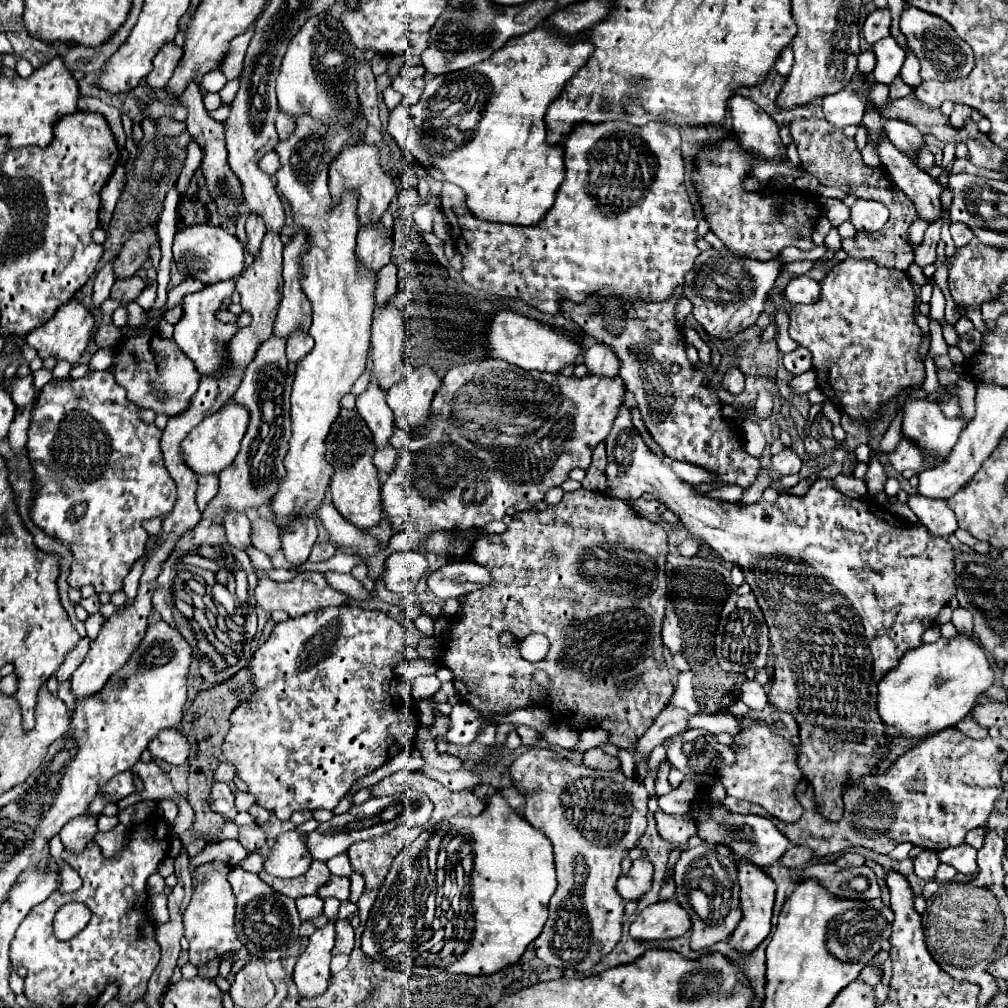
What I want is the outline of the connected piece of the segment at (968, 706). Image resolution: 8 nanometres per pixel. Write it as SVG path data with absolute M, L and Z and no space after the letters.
M958 632L954 638L938 638L938 640L932 642L932 644L922 644L922 646L918 646L916 650L904 654L902 660L900 660L900 664L898 664L892 672L888 672L888 676L884 676L884 678L886 678L886 680L880 682L880 688L878 688L878 712L880 712L880 718L882 718L888 726L894 726L900 736L906 736L906 738L926 738L926 736L930 736L930 734L934 734L934 732L940 732L940 730L948 728L948 726L956 726L962 718L966 718L966 714L978 704L976 700L980 698L980 694L984 694L984 692L994 684L994 668L992 668L988 656L986 656L986 650L982 648L982 644L976 642L974 638L970 638L968 634Z

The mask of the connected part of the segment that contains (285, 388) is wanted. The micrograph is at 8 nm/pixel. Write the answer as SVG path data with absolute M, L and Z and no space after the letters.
M270 336L258 348L234 396L238 404L248 406L252 416L250 416L248 434L242 440L242 448L236 460L220 472L220 490L204 510L204 518L210 520L212 524L224 524L224 516L230 510L246 514L246 510L250 508L258 510L260 506L268 506L272 496L278 492L280 482L286 476L284 456L288 452L288 442L292 438L288 400L290 400L294 376L288 372L288 360L284 348L286 348L286 340Z

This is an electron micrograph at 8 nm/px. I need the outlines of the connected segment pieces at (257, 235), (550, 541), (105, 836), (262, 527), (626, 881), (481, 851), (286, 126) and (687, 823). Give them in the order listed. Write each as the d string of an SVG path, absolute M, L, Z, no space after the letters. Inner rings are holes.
M252 214L246 220L246 248L248 248L252 258L260 256L260 244L262 244L264 234L266 234L264 224L260 224L260 218L256 214Z
M576 490L576 492L566 492L562 502L556 506L548 506L544 512L518 512L514 514L514 518L508 524L508 530L504 534L492 534L488 536L488 540L480 540L480 544L476 544L476 552L472 552L472 556L468 556L470 560L476 560L480 564L484 564L484 568L490 570L492 574L492 584L488 588L480 588L474 590L466 596L462 608L464 608L464 616L462 618L454 618L450 622L450 640L448 644L444 644L446 652L442 652L442 656L438 656L438 662L450 670L454 670L454 686L460 694L460 698L464 702L468 702L470 706L478 708L482 714L508 714L516 708L524 708L530 704L544 704L554 712L554 716L560 718L560 710L570 714L572 718L580 718L582 722L576 720L568 720L572 726L576 728L590 728L590 726L600 726L604 730L608 730L612 734L610 744L618 746L618 748L626 748L626 750L634 750L636 740L650 728L650 724L656 720L658 712L664 710L664 706L670 700L670 694L674 692L674 684L672 684L672 676L666 668L666 660L662 656L662 638L660 638L660 630L662 630L662 618L664 618L664 608L666 608L666 556L668 556L668 542L666 542L666 532L658 522L652 522L644 516L640 516L626 500L618 500L612 498L604 492L594 492L594 490ZM500 632L512 632L516 634L518 640L524 640L526 634L544 634L550 640L550 652L544 660L540 662L528 662L520 656L520 648L512 646L512 648L502 648L498 644L498 634ZM536 670L544 670L550 678L550 698L542 698L542 688L532 680L532 674ZM634 672L640 672L640 684L636 684L636 688L632 688L632 692L624 692L624 696L616 696L616 690L612 688L612 684L616 684L616 680L628 680L628 676L634 676Z
M118 824L114 830L110 832L98 832L98 836L94 838L94 842L100 846L102 856L106 858L114 858L116 854L120 854L126 848L126 840L124 840L124 824Z
M260 518L252 524L252 544L262 550L268 556L274 556L276 552L280 552L280 534L278 534L278 526Z
M638 858L632 862L632 868L626 876L620 876L616 888L624 900L638 900L652 888L652 876L654 876L654 866Z
M492 796L486 808L478 816L454 816L448 820L452 828L462 828L472 840L474 868L472 868L472 908L474 908L474 936L464 954L456 956L454 974L490 974L520 960L526 946L542 932L548 916L548 902L556 890L554 854L548 836L528 824L518 812L514 812L502 796Z
M278 110L276 114L276 129L280 140L286 140L294 131L294 116L286 114L284 110Z
M660 808L654 814L654 818L656 818L656 824L658 824L660 836L666 838L668 842L672 842L676 848L686 850L688 838L696 834L694 820L688 814L684 814L684 816L672 816L672 814L666 814Z

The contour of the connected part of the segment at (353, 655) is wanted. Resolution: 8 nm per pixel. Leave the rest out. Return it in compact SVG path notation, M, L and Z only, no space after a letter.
M328 606L316 612L308 612L296 620L286 620L276 624L274 632L270 634L270 638L254 652L252 660L250 660L250 668L254 674L254 686L256 692L252 694L252 698L244 704L240 704L232 716L230 716L230 732L222 744L222 756L224 760L232 762L236 768L236 776L240 780L242 786L238 786L238 790L246 790L250 794L256 796L256 802L268 810L272 810L280 820L288 820L296 810L334 810L336 804L342 800L342 796L346 796L346 792L352 788L354 782L358 782L358 778L374 772L376 768L380 768L384 762L392 760L394 756L398 756L400 752L404 752L410 744L412 738L418 730L418 714L416 714L416 700L412 698L410 692L404 692L404 682L400 682L398 674L396 674L396 666L402 660L402 648L404 648L404 626L378 610L368 610L368 608L360 608L360 606Z

